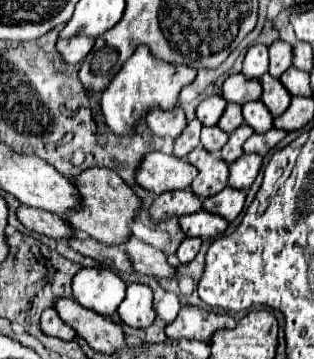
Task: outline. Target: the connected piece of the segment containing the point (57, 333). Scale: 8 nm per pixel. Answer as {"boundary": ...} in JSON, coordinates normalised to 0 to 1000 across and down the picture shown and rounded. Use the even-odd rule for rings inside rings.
{"boundary":[[[169,855],[137,866],[137,877],[131,877],[131,922],[143,933],[156,933],[156,939],[182,939],[182,944],[201,944],[201,950],[239,944],[239,922],[188,889],[188,877],[175,872]]]}

